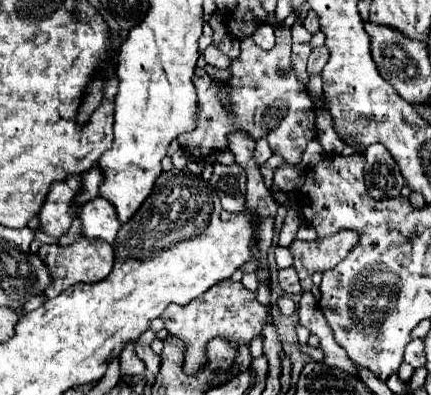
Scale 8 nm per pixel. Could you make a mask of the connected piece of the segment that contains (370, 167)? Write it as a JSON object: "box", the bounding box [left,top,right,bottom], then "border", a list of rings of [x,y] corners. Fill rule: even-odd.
{"box":[365,145,405,201],"border":[[[369,145],[369,149],[365,149],[365,159],[365,185],[369,195],[377,201],[399,197],[405,179],[389,151],[383,145]]]}

